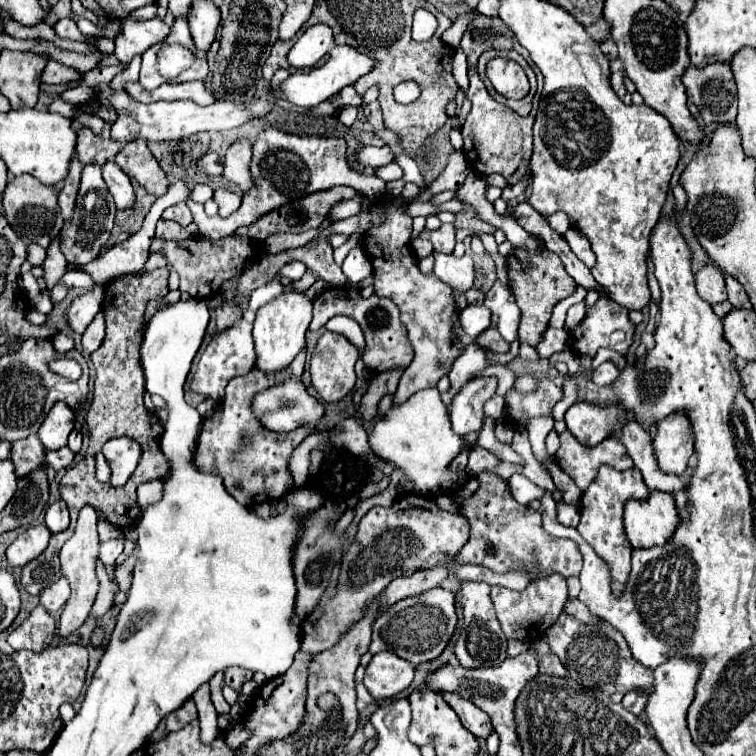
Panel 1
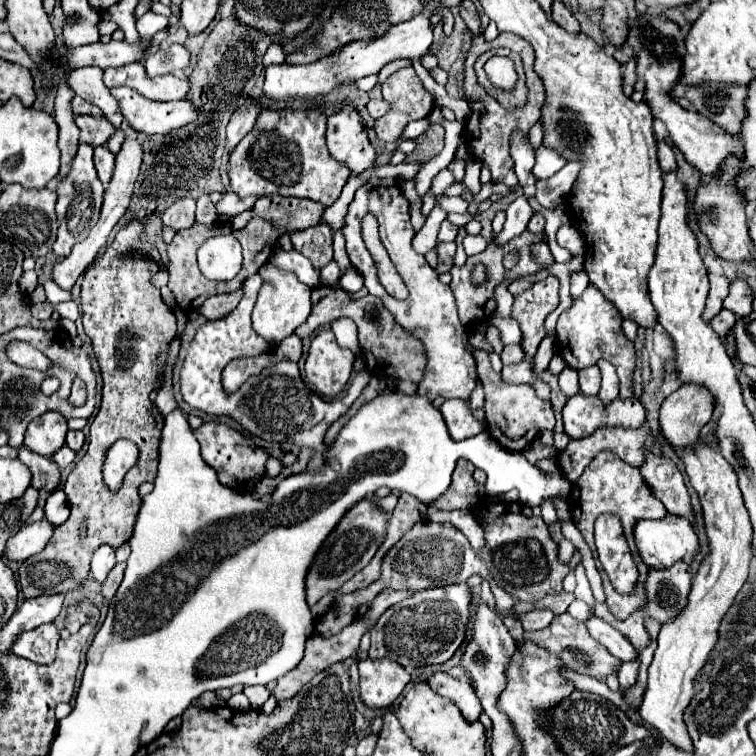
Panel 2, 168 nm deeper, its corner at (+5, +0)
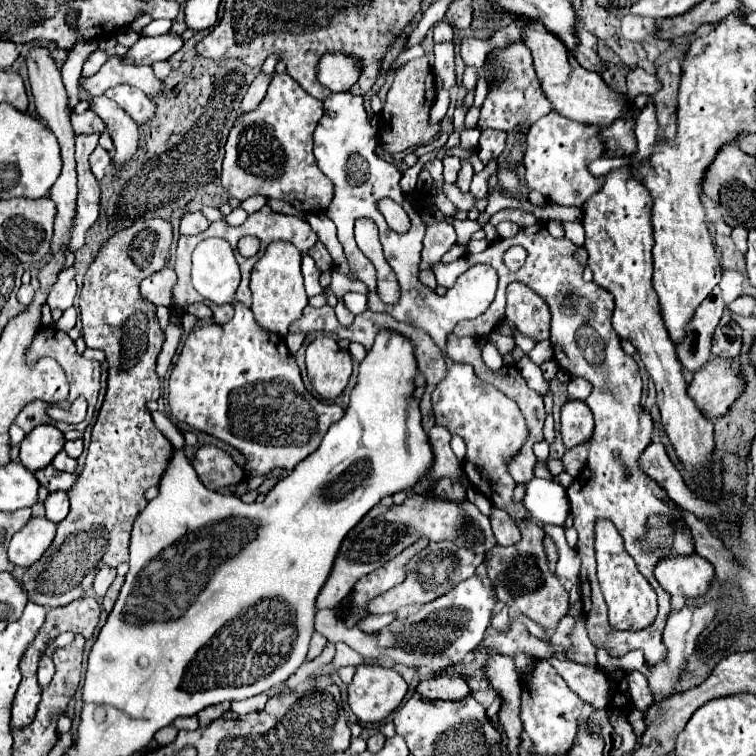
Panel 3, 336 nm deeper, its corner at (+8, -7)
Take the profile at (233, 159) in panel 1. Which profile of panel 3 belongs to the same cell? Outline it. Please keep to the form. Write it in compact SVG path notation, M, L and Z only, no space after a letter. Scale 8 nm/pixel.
M260 73L248 87L248 93L244 95L244 101L240 105L240 113L250 113L252 109L256 109L256 105L264 99L266 95L266 89L268 89L268 81L270 81L270 75L264 75Z

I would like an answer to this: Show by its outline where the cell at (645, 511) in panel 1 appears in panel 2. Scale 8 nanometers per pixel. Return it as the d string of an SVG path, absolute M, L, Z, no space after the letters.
M671 514L657 522L637 522L635 540L643 562L655 570L671 568L675 562L699 554L699 538L693 526Z

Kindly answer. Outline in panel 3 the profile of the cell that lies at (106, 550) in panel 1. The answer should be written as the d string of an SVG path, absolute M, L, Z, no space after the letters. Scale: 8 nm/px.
M104 565L104 567L98 569L98 573L96 573L96 577L94 577L94 583L92 583L92 589L96 591L98 597L104 597L104 593L106 593L108 587L112 585L114 577L116 577L116 569L114 569L114 567Z

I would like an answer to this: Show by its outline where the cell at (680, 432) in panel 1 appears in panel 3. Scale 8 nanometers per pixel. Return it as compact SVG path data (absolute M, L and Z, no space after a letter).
M716 357L694 373L692 383L688 385L688 395L710 421L722 417L744 389L742 375L732 371L730 363L730 359Z

